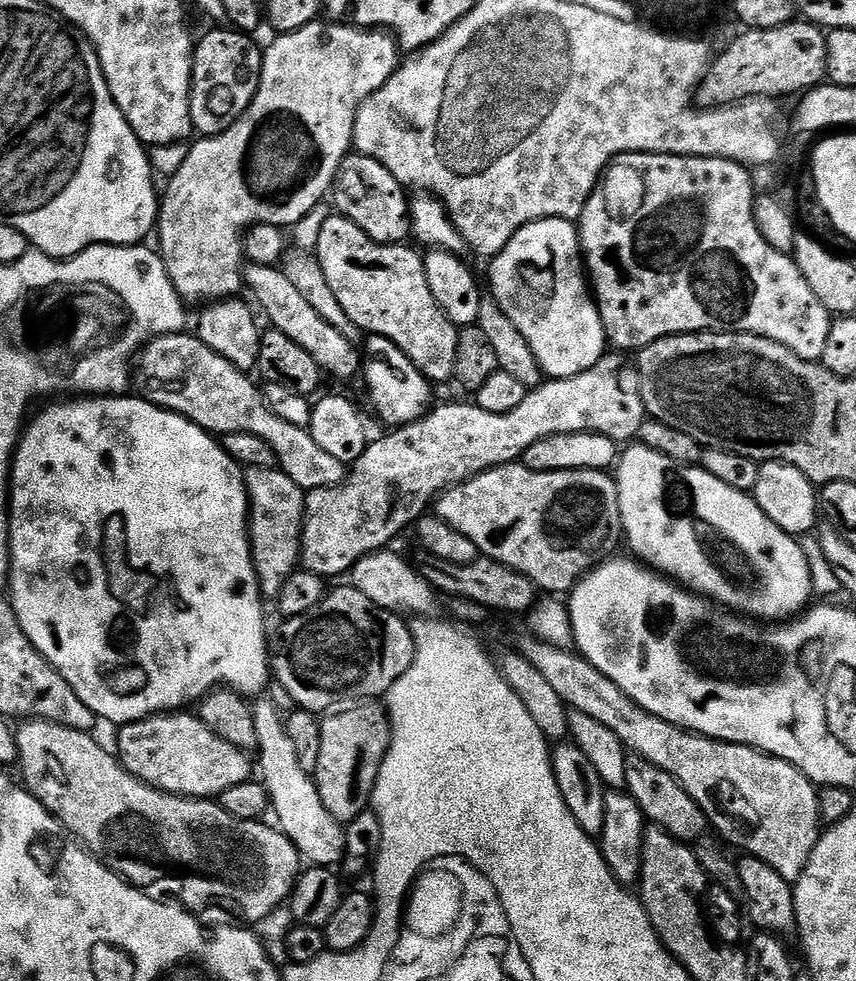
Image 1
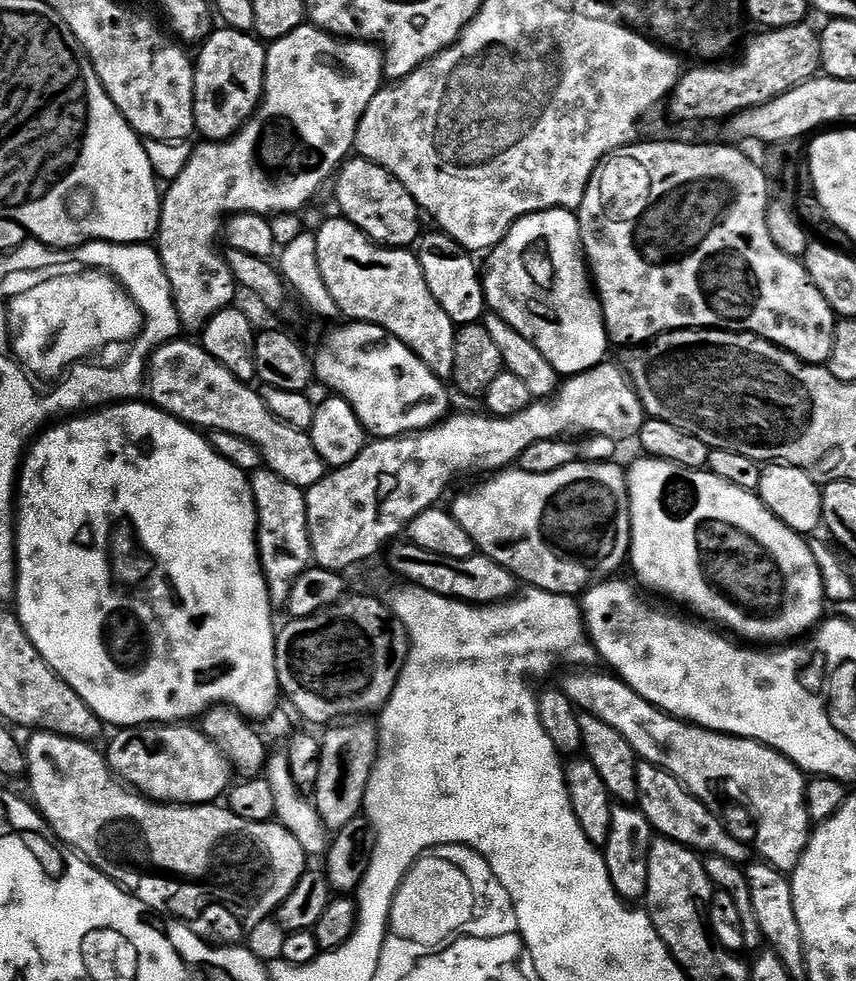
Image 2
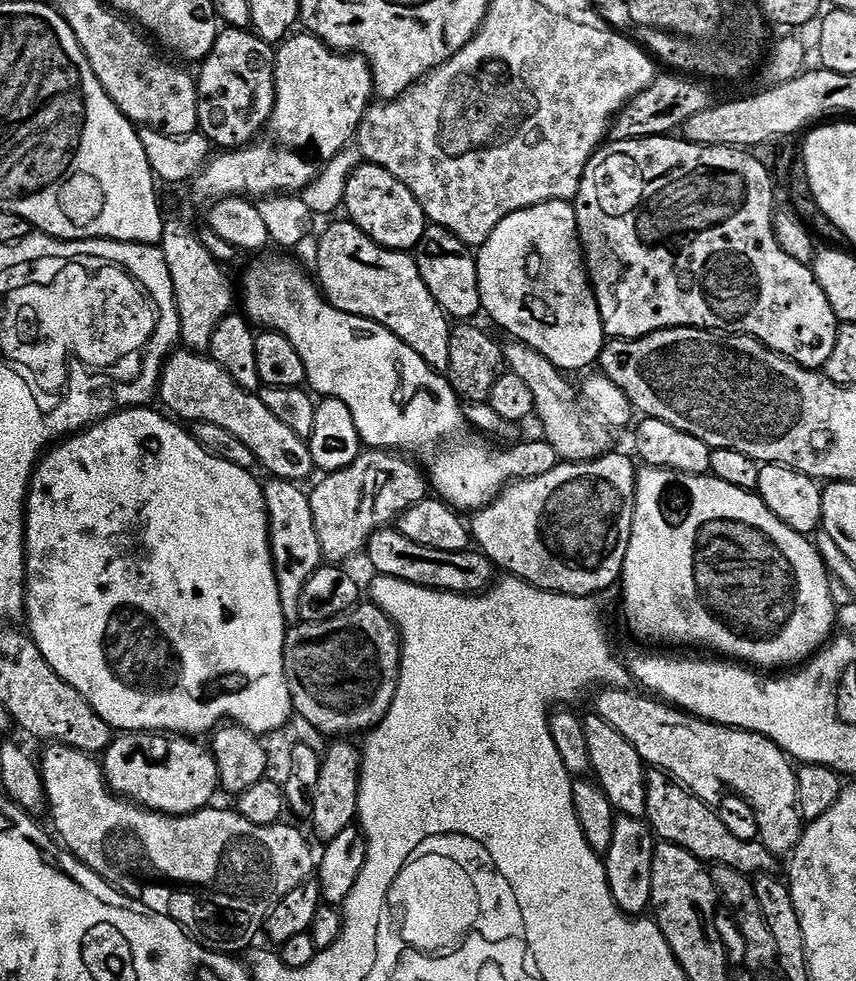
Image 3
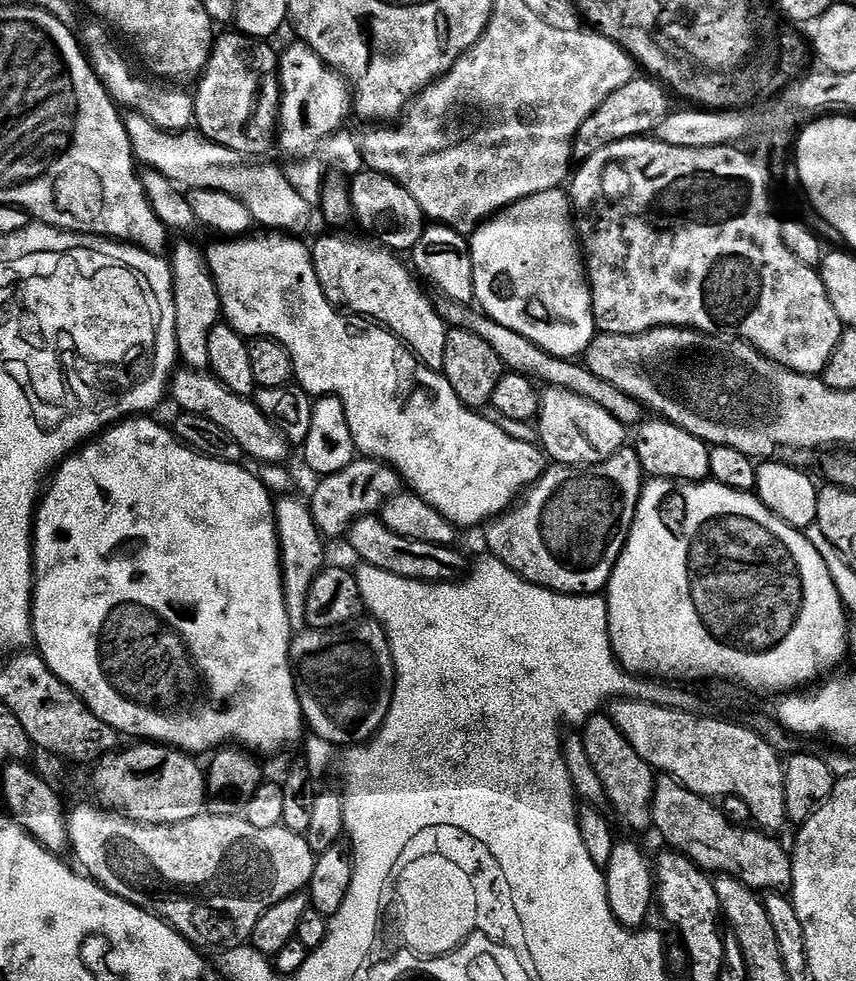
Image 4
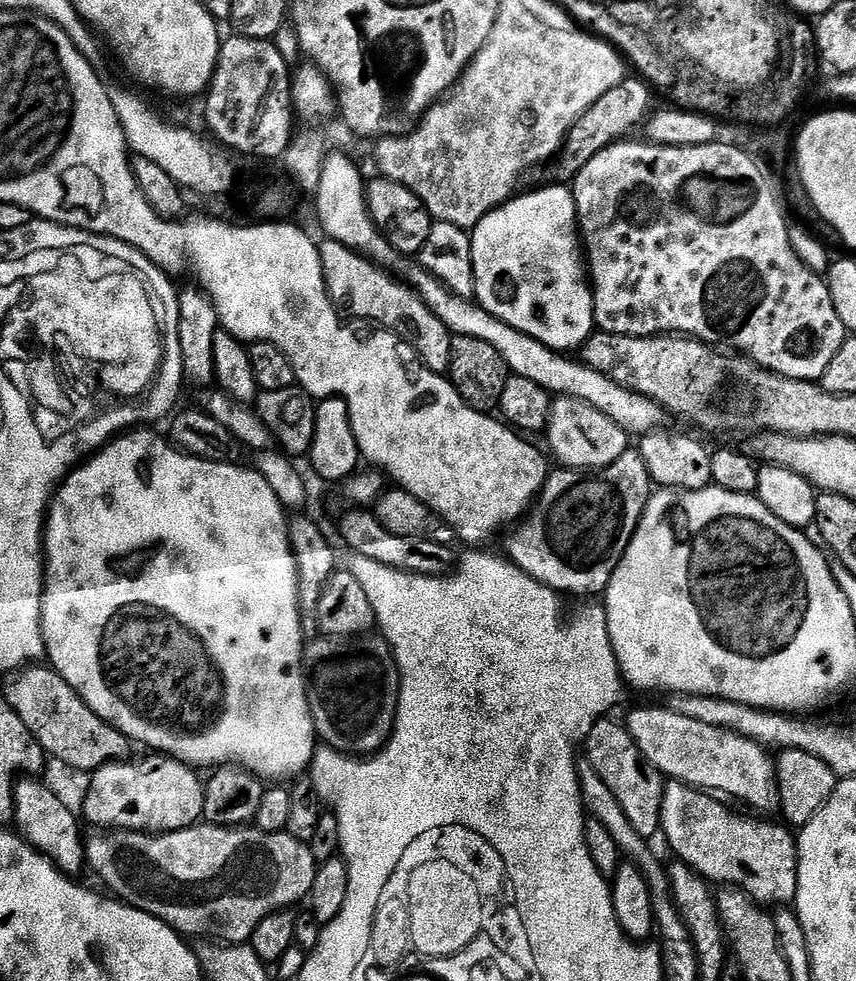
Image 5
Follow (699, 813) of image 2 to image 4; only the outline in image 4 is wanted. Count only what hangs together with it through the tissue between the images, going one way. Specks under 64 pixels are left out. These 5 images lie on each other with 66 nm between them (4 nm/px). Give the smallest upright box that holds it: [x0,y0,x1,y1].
[652,776,792,890]

